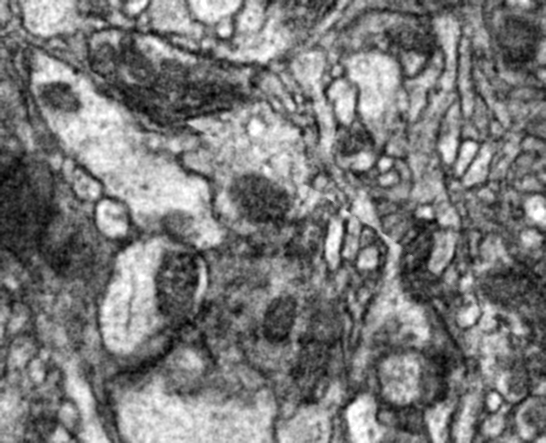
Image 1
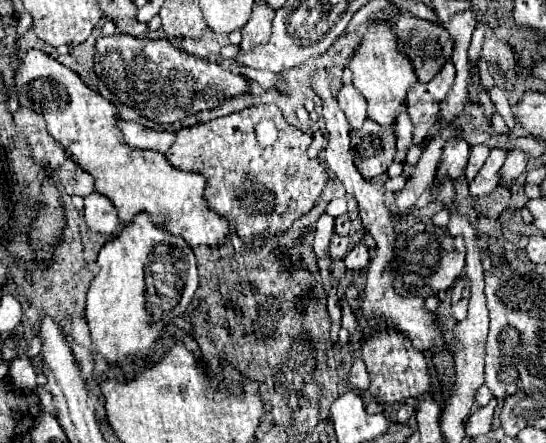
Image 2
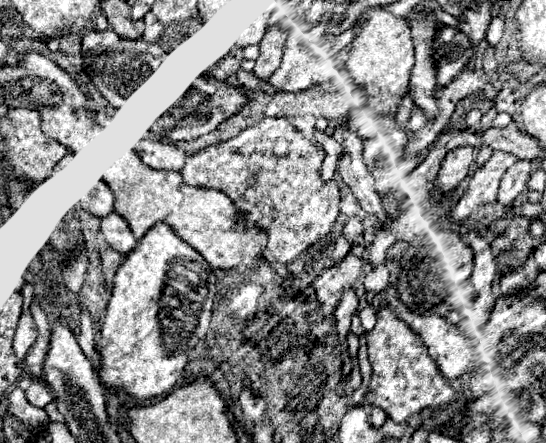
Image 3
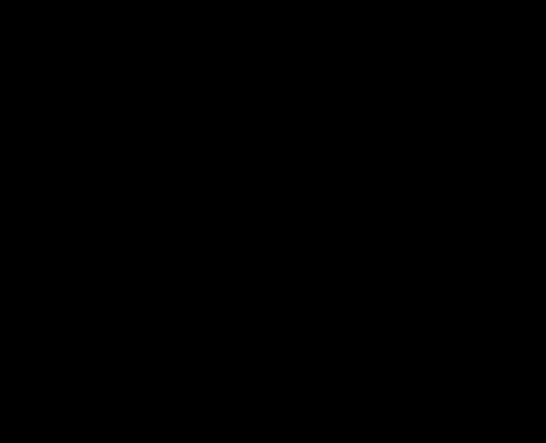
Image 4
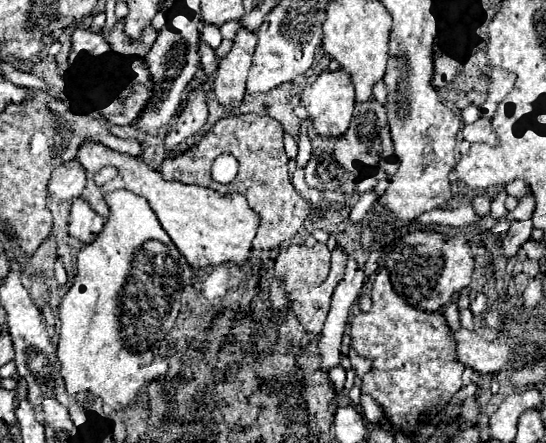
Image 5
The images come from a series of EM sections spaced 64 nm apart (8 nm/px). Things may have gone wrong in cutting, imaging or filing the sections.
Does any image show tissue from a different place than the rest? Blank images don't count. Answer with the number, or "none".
none

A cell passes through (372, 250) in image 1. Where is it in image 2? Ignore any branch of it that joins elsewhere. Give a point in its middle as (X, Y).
(359, 258)

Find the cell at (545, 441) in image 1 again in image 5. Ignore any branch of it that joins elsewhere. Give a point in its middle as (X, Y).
(531, 429)

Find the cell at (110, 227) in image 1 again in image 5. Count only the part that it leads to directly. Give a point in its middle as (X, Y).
(86, 225)

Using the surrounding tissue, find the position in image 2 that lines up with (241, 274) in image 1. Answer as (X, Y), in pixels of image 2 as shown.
(230, 268)

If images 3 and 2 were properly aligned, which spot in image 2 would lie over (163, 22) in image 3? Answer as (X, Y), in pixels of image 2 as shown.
(171, 25)

